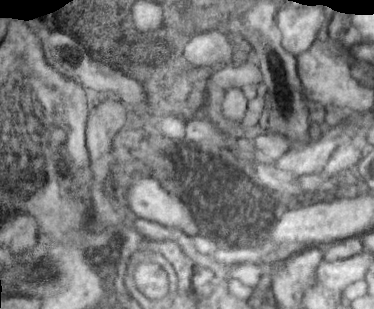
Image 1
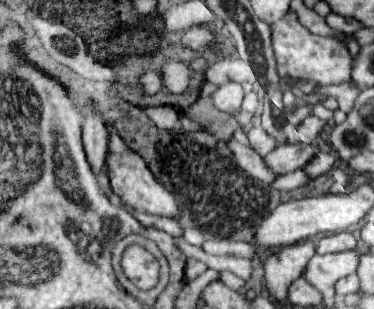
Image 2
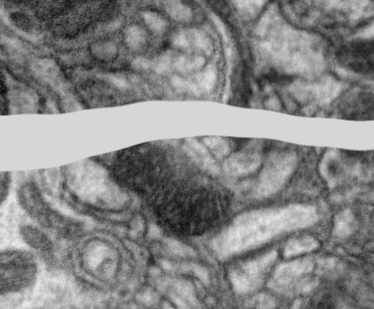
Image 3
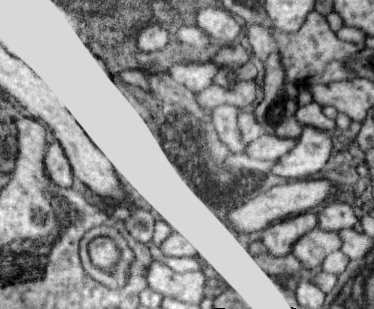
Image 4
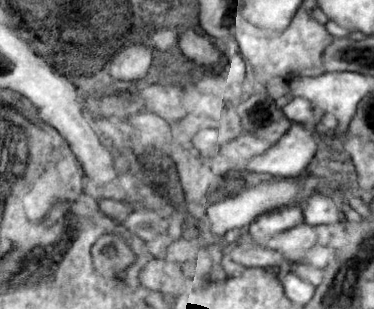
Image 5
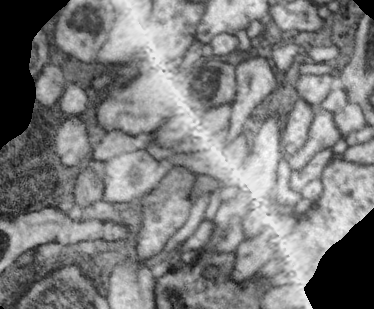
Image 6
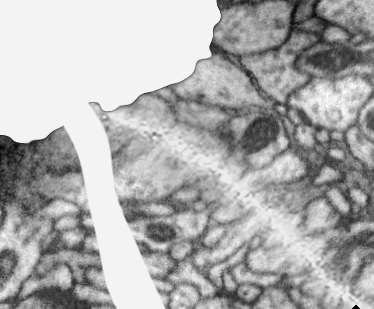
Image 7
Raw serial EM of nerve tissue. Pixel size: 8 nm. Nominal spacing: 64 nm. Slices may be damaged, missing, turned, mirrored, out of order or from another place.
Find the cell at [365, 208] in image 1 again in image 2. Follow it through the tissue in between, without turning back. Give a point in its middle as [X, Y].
[297, 221]

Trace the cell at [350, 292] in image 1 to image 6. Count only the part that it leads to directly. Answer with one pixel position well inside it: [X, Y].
[350, 119]

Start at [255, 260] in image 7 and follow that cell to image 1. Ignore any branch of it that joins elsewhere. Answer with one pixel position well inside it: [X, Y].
[334, 275]

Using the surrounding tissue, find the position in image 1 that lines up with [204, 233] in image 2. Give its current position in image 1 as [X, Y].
[210, 240]

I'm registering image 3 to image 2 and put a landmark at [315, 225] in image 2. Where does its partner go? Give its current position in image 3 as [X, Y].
[280, 231]

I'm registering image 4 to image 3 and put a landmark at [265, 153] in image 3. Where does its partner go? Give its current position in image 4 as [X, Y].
[303, 130]

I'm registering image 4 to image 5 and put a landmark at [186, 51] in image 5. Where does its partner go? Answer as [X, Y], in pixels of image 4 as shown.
[203, 25]

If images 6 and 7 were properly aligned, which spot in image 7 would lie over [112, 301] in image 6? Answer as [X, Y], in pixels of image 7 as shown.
[15, 204]

